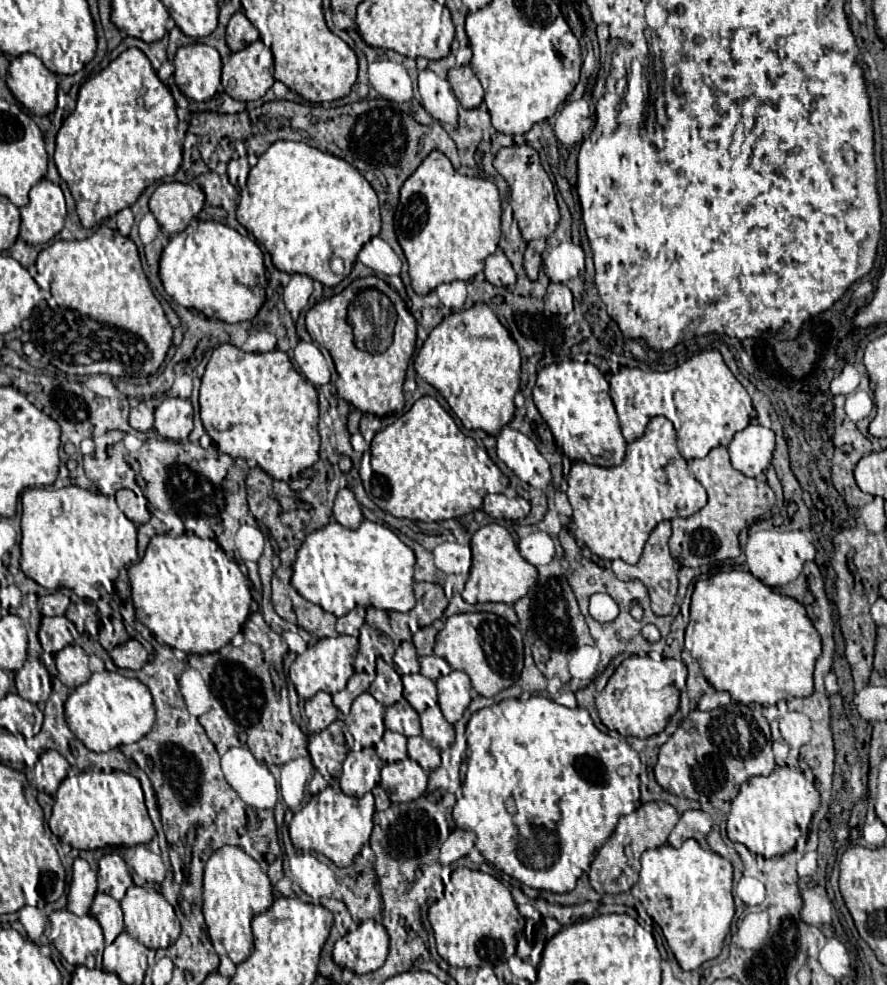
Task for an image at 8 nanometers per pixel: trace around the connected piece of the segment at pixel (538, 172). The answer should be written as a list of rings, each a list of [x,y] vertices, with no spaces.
[[[513,145],[505,147],[495,157],[495,169],[505,177],[505,181],[511,187],[511,207],[513,207],[513,219],[517,221],[523,237],[527,241],[533,239],[547,239],[557,223],[559,223],[559,209],[555,201],[555,187],[545,173],[539,155],[529,145]]]

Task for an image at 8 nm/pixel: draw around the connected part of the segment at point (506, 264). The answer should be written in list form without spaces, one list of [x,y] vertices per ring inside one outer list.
[[[497,249],[493,255],[485,261],[485,279],[497,287],[511,287],[515,285],[515,271],[511,267],[511,261],[505,257],[505,253],[499,253]]]

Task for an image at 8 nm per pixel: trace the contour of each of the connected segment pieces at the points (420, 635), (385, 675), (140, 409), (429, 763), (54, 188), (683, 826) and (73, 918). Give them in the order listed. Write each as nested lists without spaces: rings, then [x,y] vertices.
[[[423,627],[412,636],[412,642],[417,650],[417,655],[433,655],[433,645],[435,645],[435,627]]]
[[[381,657],[376,661],[376,678],[369,693],[383,705],[393,705],[403,698],[403,684],[394,667],[387,665]]]
[[[145,401],[133,403],[131,413],[129,413],[129,425],[137,431],[153,429],[153,405]]]
[[[417,735],[417,737],[409,737],[407,743],[407,753],[413,761],[417,761],[425,771],[433,771],[441,765],[441,757],[439,757],[439,749],[431,747],[427,743],[425,737]]]
[[[41,179],[29,191],[29,203],[21,211],[21,239],[29,245],[51,241],[65,225],[65,197],[61,187]]]
[[[685,811],[679,819],[679,823],[673,827],[671,835],[669,835],[669,845],[673,847],[681,847],[683,841],[687,839],[705,839],[709,829],[713,825],[713,819],[709,813],[705,811]]]
[[[67,909],[53,911],[49,941],[71,963],[83,965],[89,955],[103,953],[103,931],[93,915],[73,915]]]

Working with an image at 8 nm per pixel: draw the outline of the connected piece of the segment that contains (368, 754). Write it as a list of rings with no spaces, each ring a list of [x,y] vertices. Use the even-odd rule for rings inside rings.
[[[373,747],[351,751],[343,761],[343,773],[339,777],[341,791],[351,797],[363,797],[379,785],[381,769],[383,761],[379,759]]]

